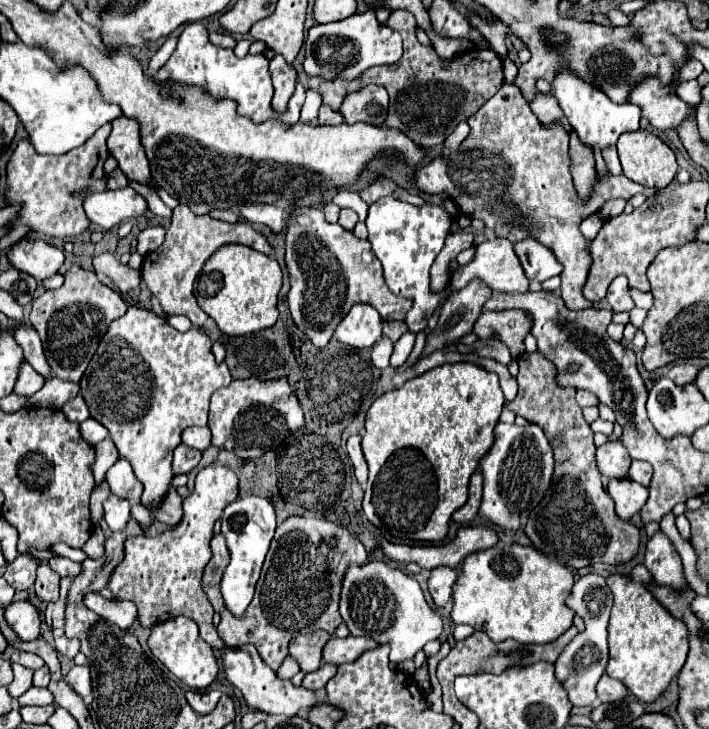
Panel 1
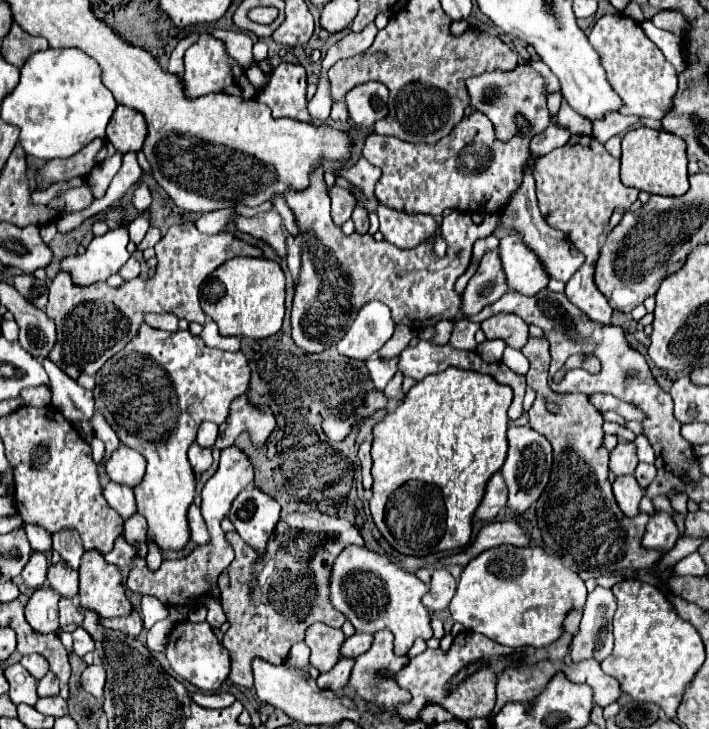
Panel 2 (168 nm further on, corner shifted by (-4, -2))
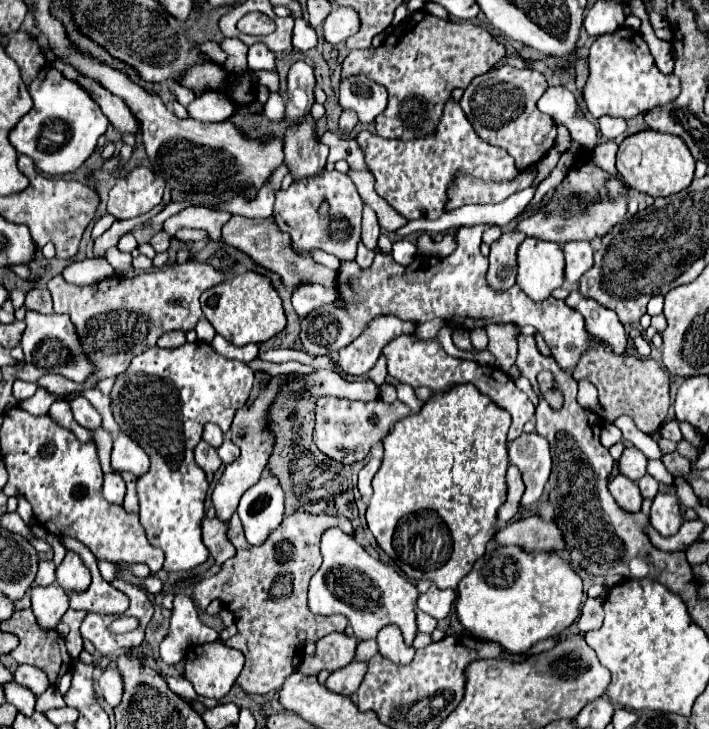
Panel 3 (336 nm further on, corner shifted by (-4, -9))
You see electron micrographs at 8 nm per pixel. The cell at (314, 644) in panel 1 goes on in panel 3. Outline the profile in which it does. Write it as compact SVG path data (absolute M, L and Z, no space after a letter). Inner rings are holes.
M340 632L328 634L316 642L314 656L304 656L298 670L302 674L318 674L320 670L340 670L354 660L356 644L358 640L354 636L346 636Z

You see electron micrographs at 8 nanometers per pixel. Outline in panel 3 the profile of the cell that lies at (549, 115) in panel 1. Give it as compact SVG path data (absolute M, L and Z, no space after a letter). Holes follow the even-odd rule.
M566 242L564 256L566 256L566 282L576 284L584 272L588 272L594 264L592 258L594 250L590 242Z

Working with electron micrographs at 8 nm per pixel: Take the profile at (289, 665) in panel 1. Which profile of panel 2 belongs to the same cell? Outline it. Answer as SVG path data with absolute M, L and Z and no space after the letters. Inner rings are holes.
M300 641L296 643L292 649L290 649L290 655L288 655L288 663L296 669L304 669L308 667L308 647Z

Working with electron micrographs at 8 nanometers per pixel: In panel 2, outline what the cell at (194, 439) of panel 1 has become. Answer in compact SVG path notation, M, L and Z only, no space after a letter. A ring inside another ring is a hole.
M202 423L198 429L196 443L200 447L214 447L214 441L218 437L218 425L216 423Z

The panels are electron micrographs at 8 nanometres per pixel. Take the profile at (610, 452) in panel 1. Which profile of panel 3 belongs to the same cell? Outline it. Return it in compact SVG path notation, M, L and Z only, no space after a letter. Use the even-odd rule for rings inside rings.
M634 446L626 448L618 460L618 468L620 474L624 474L630 480L640 480L646 474L646 466L648 466L648 458Z

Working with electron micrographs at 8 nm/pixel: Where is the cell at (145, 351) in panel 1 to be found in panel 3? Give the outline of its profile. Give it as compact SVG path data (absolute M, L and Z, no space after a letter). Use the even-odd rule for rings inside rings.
M206 342L184 344L180 348L148 348L138 354L130 368L116 378L112 388L112 412L118 426L130 434L150 456L150 472L138 478L138 498L140 498L140 524L144 526L150 544L164 550L164 570L168 572L188 572L200 564L204 564L210 556L208 548L202 542L200 520L204 518L204 500L208 490L208 480L204 470L194 462L194 448L202 438L204 424L212 422L222 428L222 432L230 430L232 416L238 408L242 408L252 390L254 372L240 360L228 360L214 352L214 348Z

